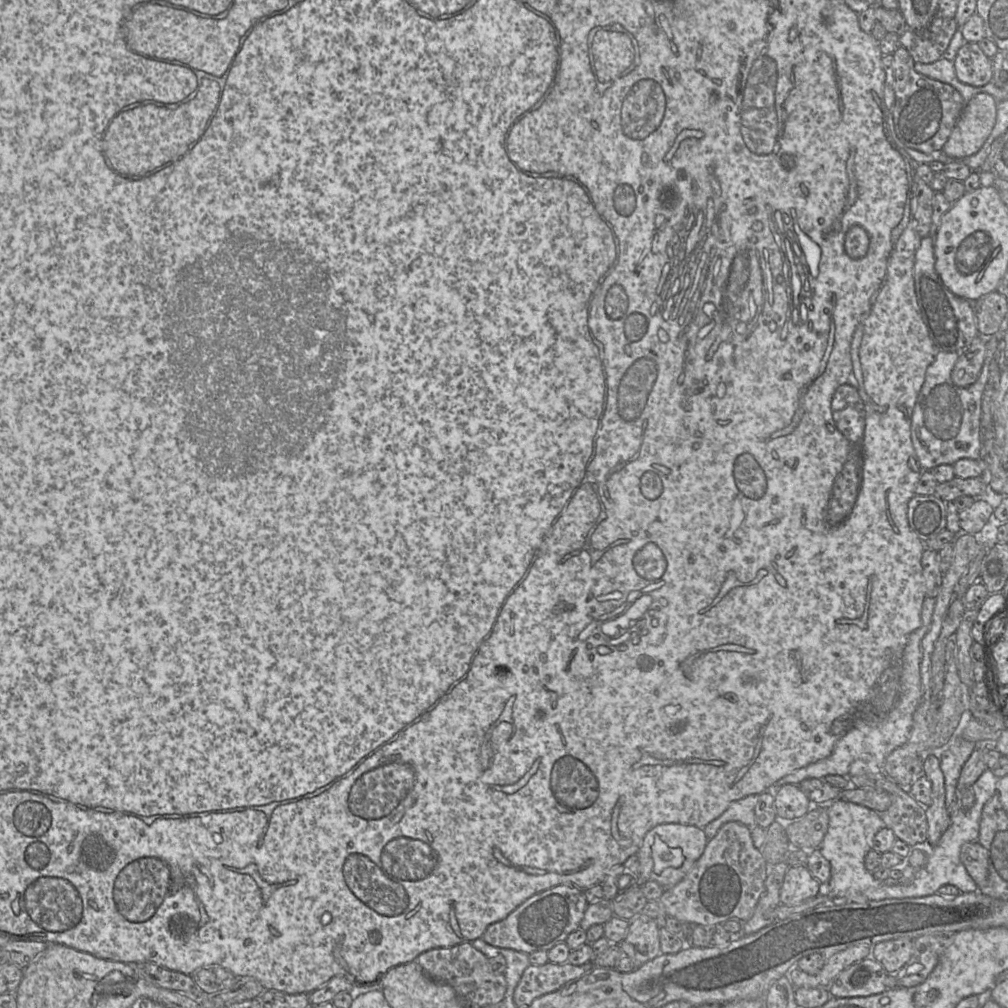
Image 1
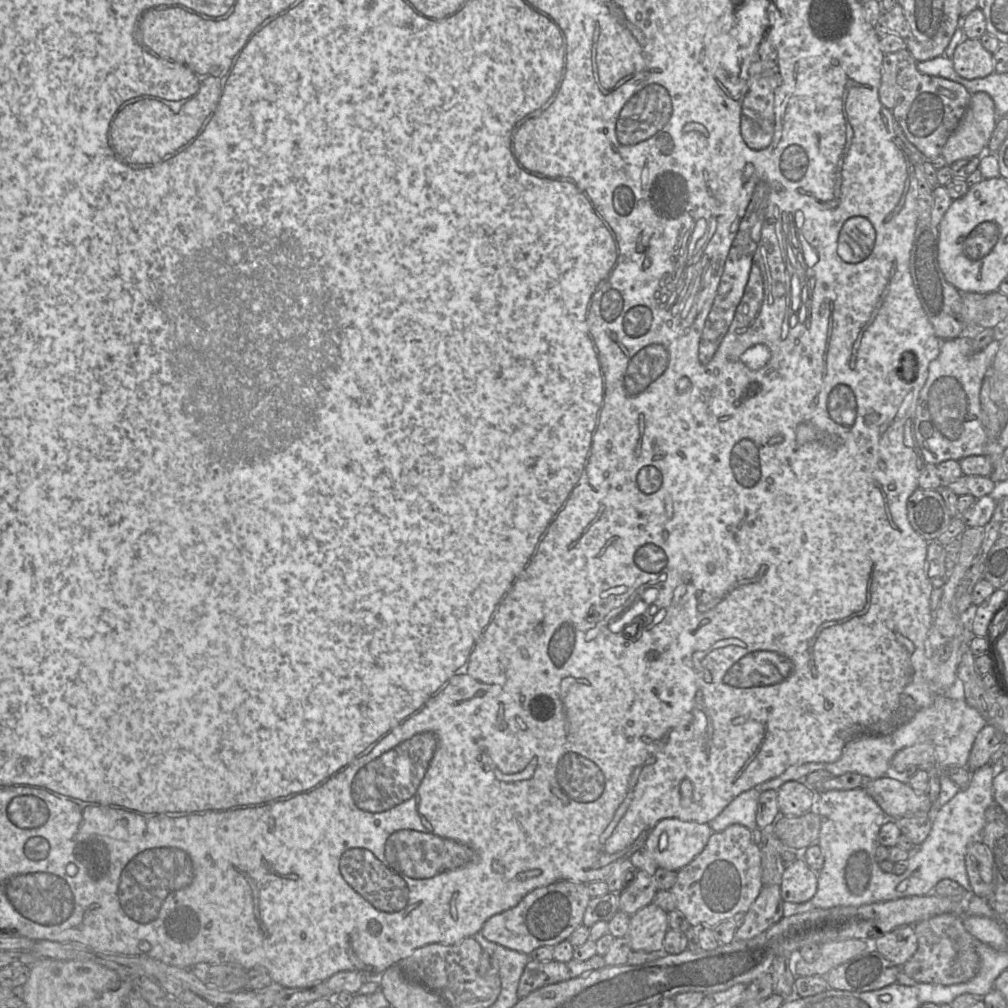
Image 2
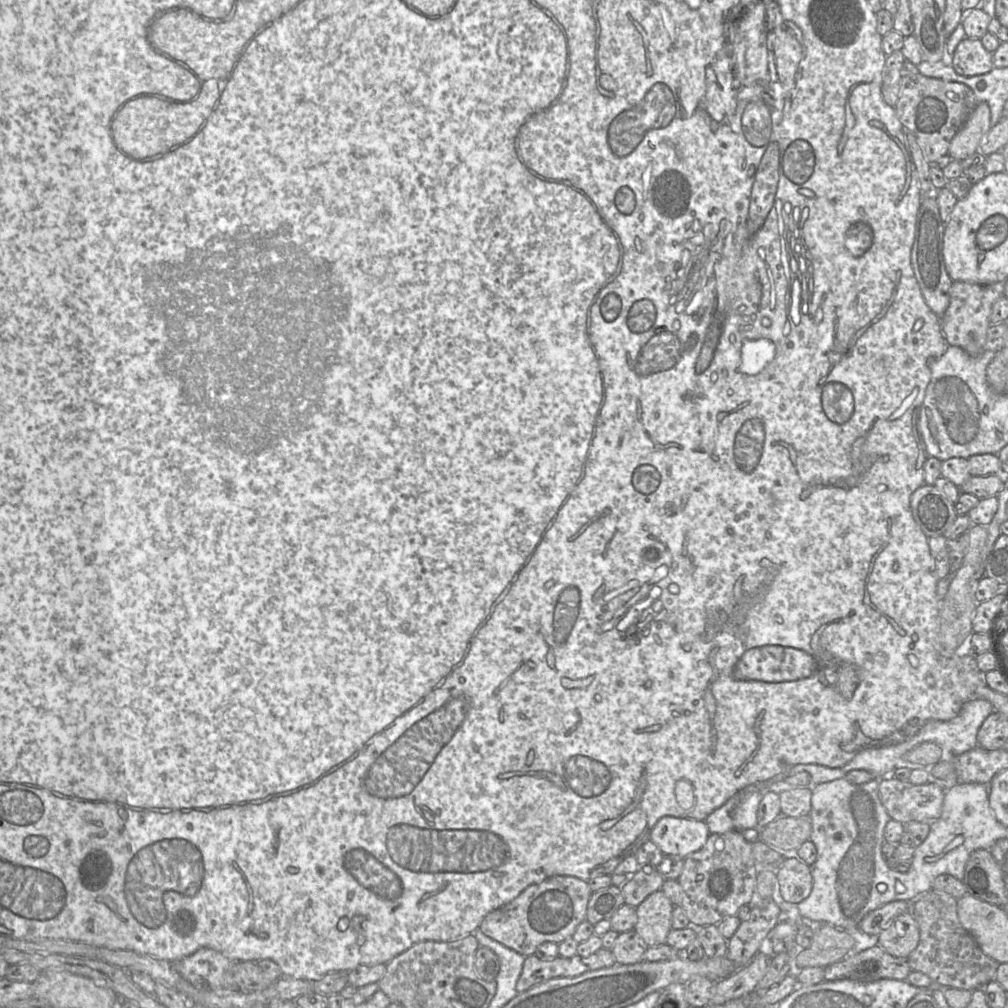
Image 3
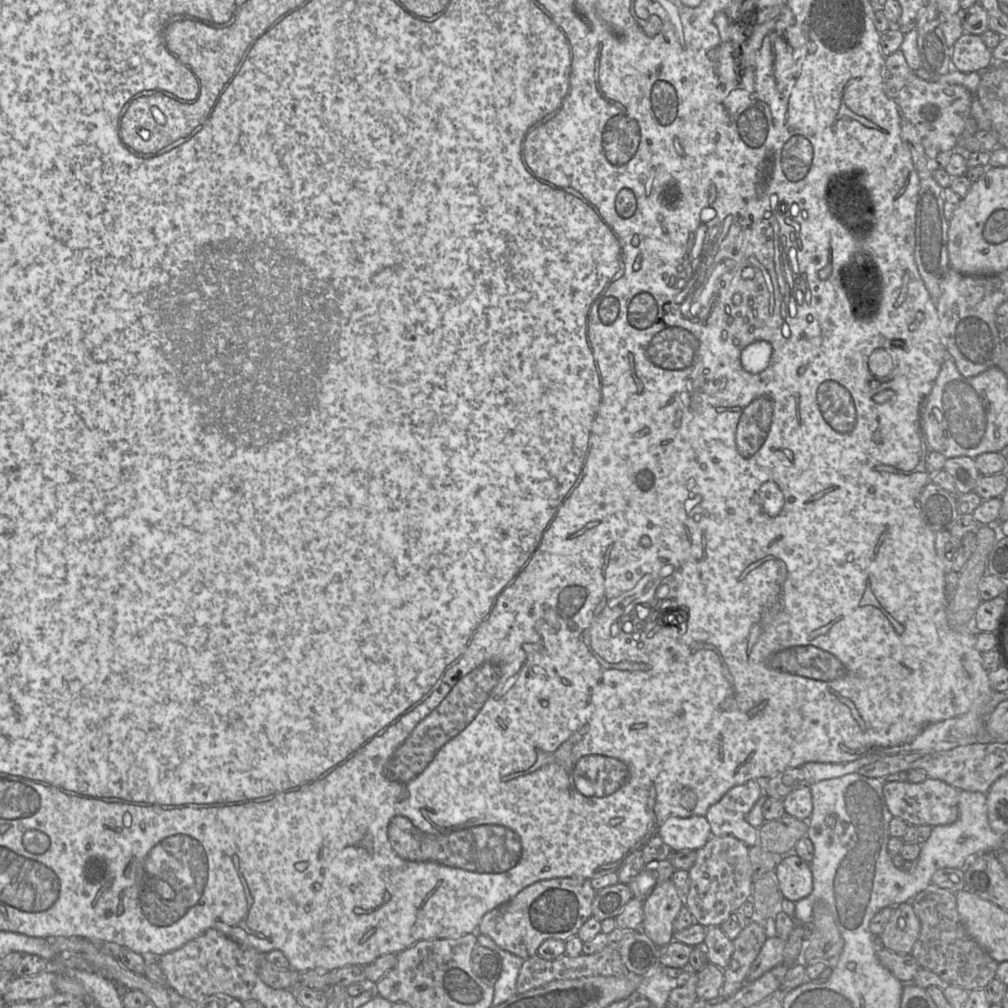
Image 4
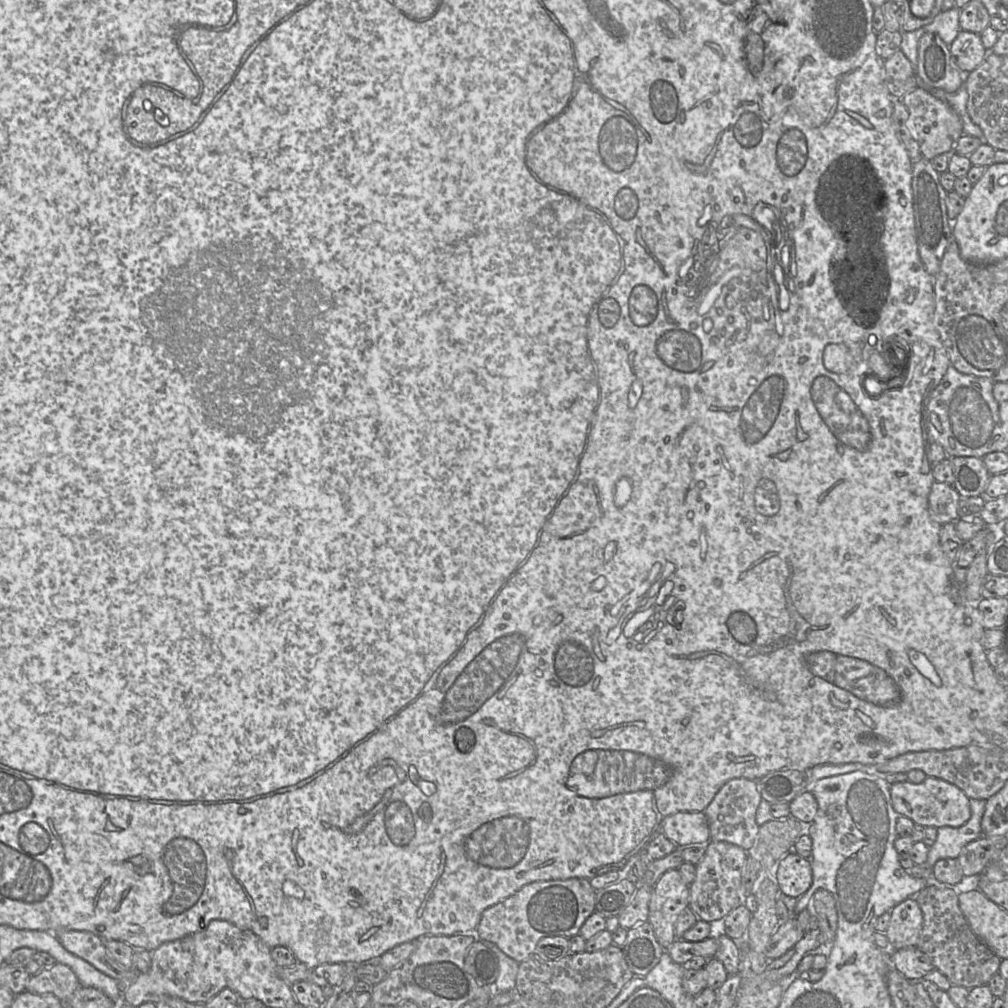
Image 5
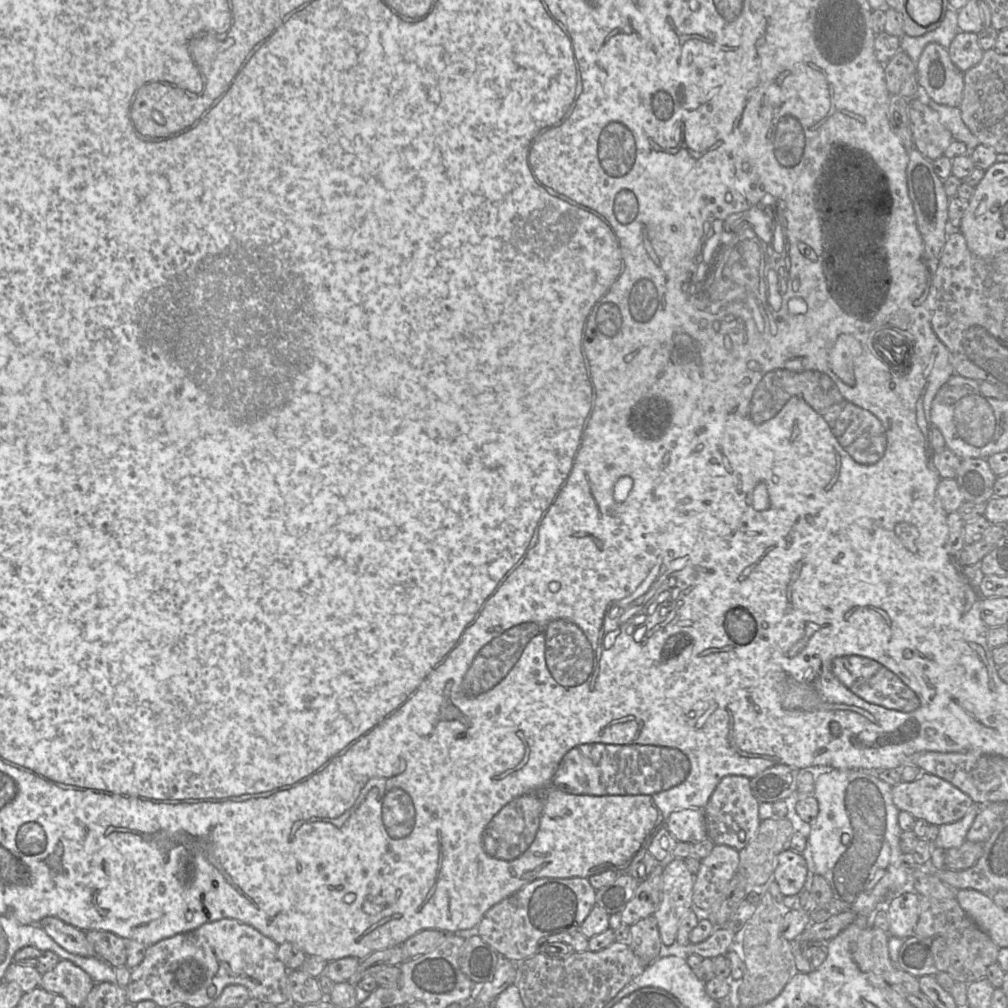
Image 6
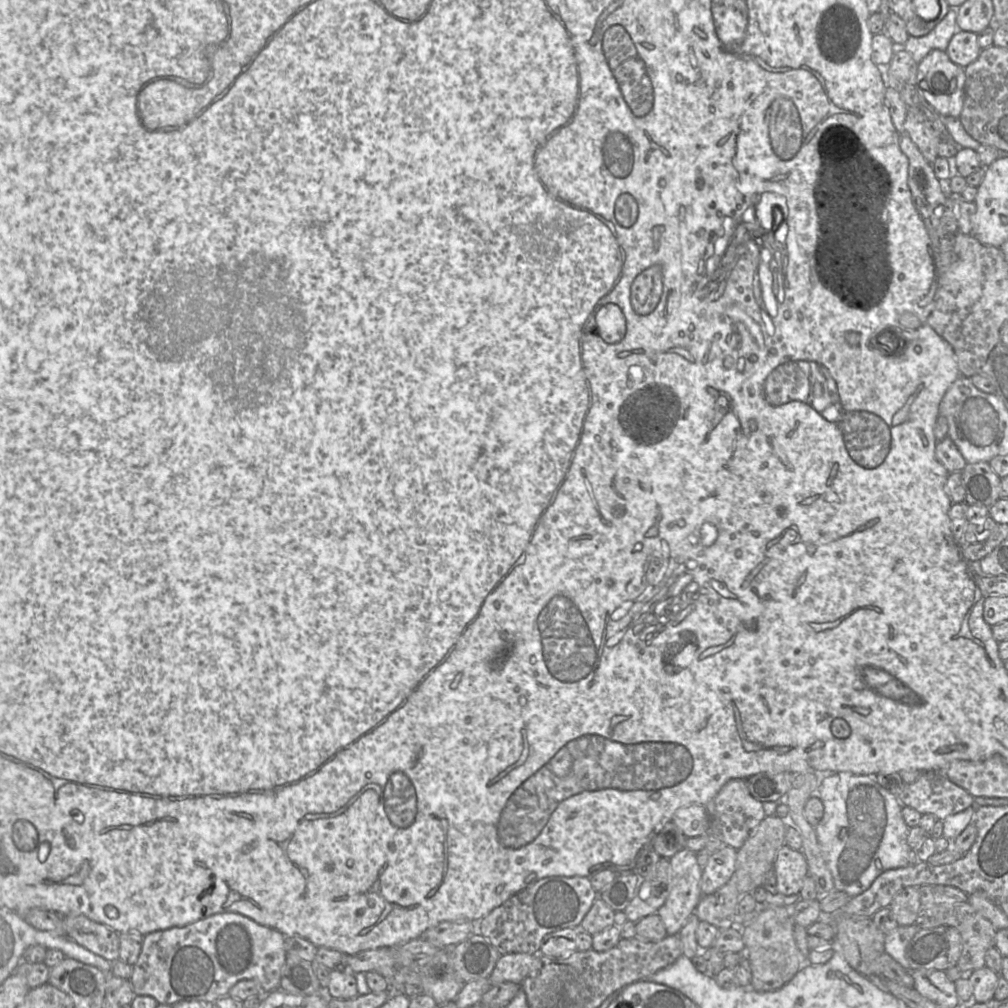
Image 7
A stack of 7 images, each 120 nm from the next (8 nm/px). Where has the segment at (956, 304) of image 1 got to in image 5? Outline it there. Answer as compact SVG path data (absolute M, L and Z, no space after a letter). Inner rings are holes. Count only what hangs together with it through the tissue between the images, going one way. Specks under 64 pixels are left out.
M921 158L912 165L912 194L917 247L920 259L928 274L935 277L940 269L944 253L953 239L951 222L947 216L947 193L939 180L939 173L931 161Z

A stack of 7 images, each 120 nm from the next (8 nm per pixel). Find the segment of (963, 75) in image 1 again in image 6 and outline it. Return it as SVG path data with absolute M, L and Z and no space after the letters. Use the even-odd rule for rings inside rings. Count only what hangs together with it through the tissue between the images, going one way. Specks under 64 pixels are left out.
M959 31L947 49L952 62L962 71L978 65L984 54L978 40L978 34Z

